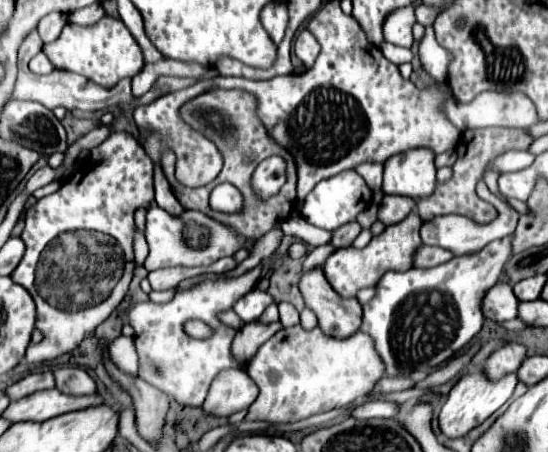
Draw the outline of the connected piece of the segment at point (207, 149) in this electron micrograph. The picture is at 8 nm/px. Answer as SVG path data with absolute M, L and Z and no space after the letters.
M198 83L198 85L188 87L188 89L162 95L156 101L152 101L150 105L136 107L136 111L134 111L134 121L136 121L138 129L144 131L142 147L148 153L148 157L154 163L158 163L166 149L174 151L174 155L176 155L176 179L180 183L184 183L184 185L190 185L190 187L210 183L222 169L222 155L220 155L220 151L214 145L210 145L210 141L204 135L200 135L198 131L192 131L190 125L184 123L184 119L180 117L180 107L186 101L190 101L192 97L204 93L206 89L208 89L208 83Z

